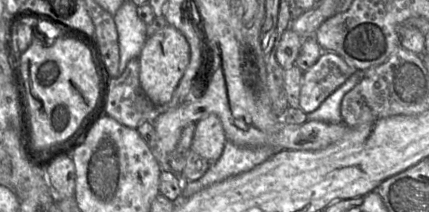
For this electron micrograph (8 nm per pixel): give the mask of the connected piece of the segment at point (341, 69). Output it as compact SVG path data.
M323 51L319 60L304 72L300 108L312 113L342 87L356 69L334 51Z

